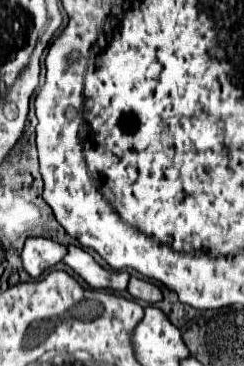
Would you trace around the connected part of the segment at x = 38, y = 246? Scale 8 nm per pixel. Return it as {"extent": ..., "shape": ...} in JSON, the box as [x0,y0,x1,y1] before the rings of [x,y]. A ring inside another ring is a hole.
{"extent":[23,236,67,278],"shape":[[[43,236],[27,238],[23,248],[23,268],[29,272],[29,276],[39,278],[47,268],[61,262],[65,254],[67,248],[55,240]]]}

